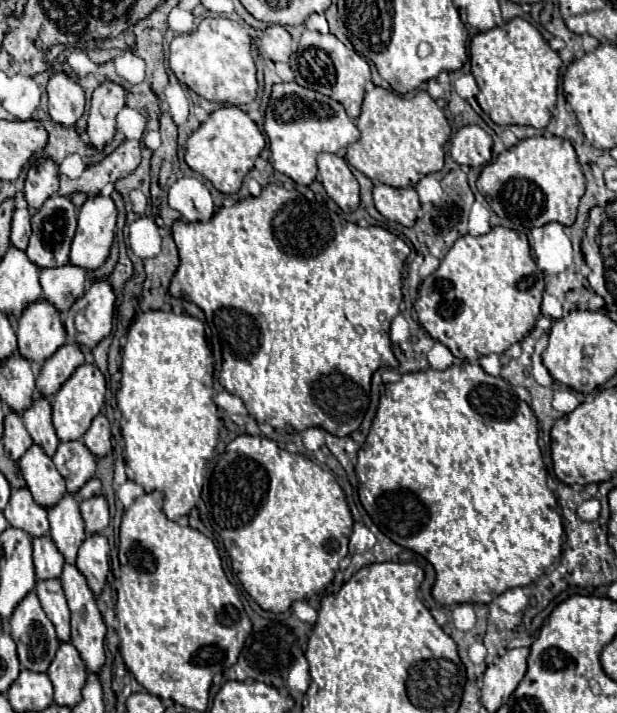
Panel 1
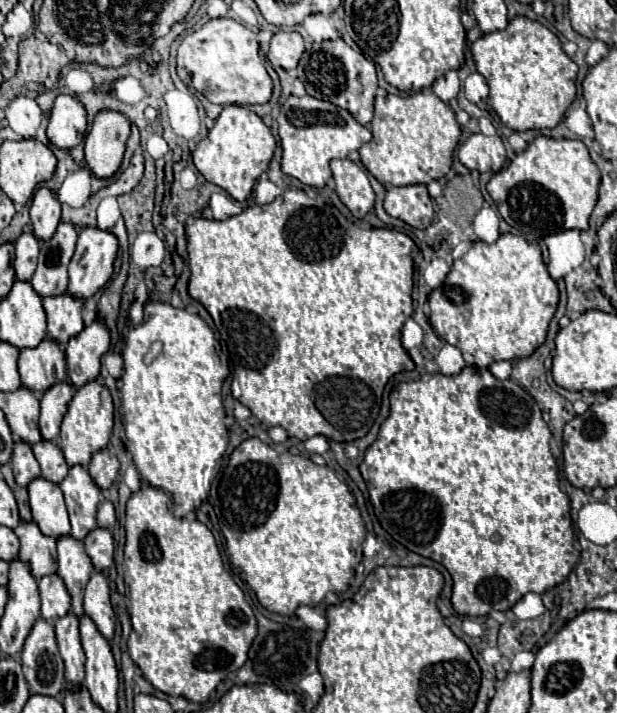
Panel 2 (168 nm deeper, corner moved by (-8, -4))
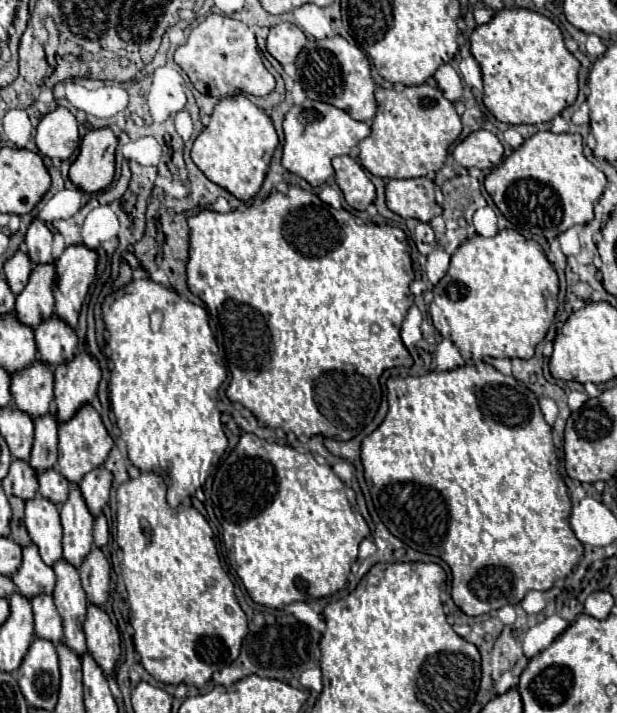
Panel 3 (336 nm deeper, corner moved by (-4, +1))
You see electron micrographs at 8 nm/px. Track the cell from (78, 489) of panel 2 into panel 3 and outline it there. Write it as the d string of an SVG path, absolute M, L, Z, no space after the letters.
M70 488L66 502L60 506L60 520L64 528L64 560L74 564L82 564L82 556L92 548L92 526L94 518L88 510L80 488Z

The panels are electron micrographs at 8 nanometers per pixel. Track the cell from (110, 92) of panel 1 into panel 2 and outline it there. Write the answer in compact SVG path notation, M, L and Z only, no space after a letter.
M102 111L96 115L84 141L84 161L94 177L108 179L118 171L128 137L130 121L122 113Z

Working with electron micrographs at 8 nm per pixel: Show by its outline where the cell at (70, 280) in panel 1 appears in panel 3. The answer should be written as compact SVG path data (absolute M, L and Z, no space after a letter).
M52 314L50 318L42 320L36 330L36 344L40 352L40 360L54 366L58 360L70 360L78 346L78 336L72 326L68 326L62 318Z

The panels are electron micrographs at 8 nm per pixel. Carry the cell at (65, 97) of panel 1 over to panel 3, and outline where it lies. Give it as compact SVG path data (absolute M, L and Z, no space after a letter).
M56 106L52 112L42 116L36 128L36 146L40 154L66 160L72 156L78 144L80 144L78 122L68 108Z

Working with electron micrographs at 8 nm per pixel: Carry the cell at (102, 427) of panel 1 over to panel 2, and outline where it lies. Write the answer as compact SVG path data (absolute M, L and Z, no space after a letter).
M108 449L94 453L92 463L88 465L88 473L100 489L108 489L110 485L114 485L118 481L118 471L120 471L120 463L114 455L110 455Z

